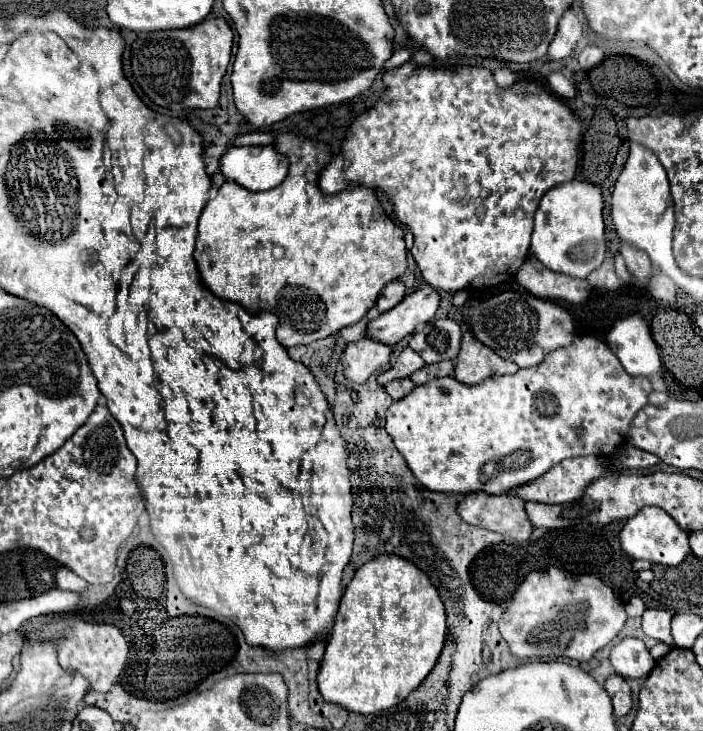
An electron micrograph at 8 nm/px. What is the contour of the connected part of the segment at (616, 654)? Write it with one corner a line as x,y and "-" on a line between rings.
623,639
611,651
611,663
623,679
641,679
651,673
655,661
641,639

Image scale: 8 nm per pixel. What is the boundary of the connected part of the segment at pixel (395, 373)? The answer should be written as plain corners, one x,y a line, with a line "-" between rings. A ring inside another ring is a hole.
405,347
405,349
401,351
401,355
397,357
395,365
393,365
389,371
381,373
381,375
377,377
377,381
379,381
381,385
387,385
387,383
393,381
393,379
409,377
411,373
419,371
421,367
425,367
425,361
423,361
423,359
421,359
421,357
419,357
411,347

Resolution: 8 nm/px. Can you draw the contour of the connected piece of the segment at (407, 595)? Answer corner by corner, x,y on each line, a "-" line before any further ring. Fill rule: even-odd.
381,555
355,571
341,597
317,675
319,691
325,701
355,713
389,709
429,675
445,635
445,609
429,577
407,559

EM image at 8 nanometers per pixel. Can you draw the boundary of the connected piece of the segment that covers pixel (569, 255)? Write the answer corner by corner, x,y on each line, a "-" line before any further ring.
573,179
549,189
535,211
531,253
551,271
585,279
605,259
603,195
597,185

